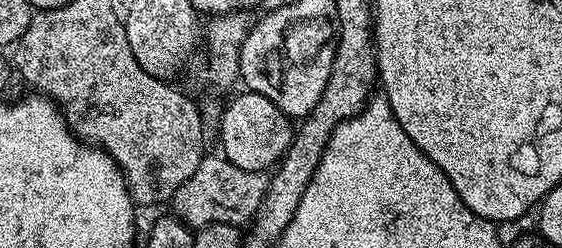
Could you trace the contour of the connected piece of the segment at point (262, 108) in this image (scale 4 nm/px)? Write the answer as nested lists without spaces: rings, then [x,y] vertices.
[[[250,90],[243,94],[230,100],[228,108],[219,112],[219,150],[224,158],[238,165],[238,169],[267,172],[268,167],[275,168],[287,153],[294,138],[294,123],[278,109],[278,105],[274,105],[274,101]]]

